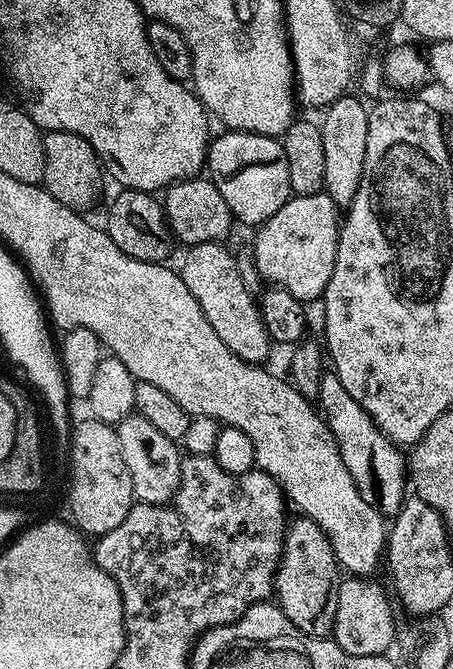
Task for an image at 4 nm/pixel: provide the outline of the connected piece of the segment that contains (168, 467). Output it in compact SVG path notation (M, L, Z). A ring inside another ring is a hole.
M139 414L122 418L115 429L122 458L126 461L126 470L130 470L133 497L141 504L168 504L175 501L180 488L182 463L182 452L177 441L166 438L166 434L162 434Z

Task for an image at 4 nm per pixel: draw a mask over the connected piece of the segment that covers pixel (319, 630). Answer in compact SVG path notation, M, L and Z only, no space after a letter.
M297 515L295 519L284 534L284 549L280 551L274 577L274 600L302 634L327 637L336 617L336 590L342 569L323 530L309 516Z

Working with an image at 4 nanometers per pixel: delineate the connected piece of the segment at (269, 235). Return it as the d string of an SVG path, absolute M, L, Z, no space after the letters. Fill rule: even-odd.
M325 191L293 195L267 222L255 229L256 241L250 244L253 262L256 263L262 281L277 288L284 288L294 298L305 302L319 301L323 297L326 286L330 282L330 274L334 274L334 258L338 254L338 238L340 237L341 213L338 205L328 197Z

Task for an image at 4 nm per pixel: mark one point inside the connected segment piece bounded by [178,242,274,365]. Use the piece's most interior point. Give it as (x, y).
(210, 272)

